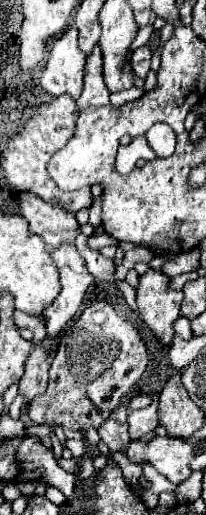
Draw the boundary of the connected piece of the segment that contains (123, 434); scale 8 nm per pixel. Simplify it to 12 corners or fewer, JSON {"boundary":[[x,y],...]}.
{"boundary":[[114,417],[100,425],[98,435],[110,451],[130,441],[128,425]]}

